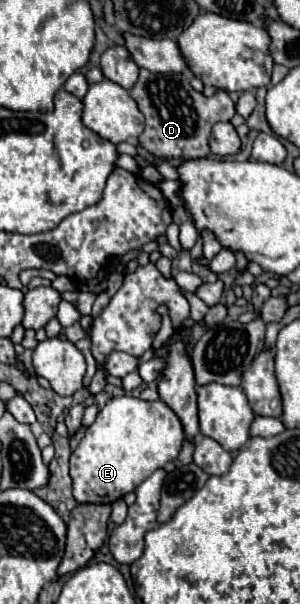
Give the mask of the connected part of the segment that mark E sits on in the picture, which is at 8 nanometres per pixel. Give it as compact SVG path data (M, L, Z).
M133 396L111 398L71 454L75 500L79 504L113 504L127 492L133 492L143 478L175 460L183 440L183 426L165 402L147 402Z

